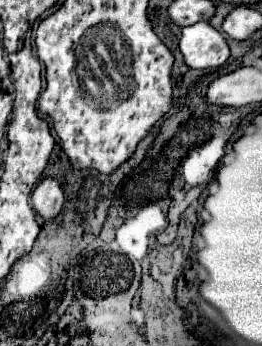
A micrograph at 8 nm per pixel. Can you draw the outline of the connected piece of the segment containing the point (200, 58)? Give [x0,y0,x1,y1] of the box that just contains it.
[180,22,230,68]

